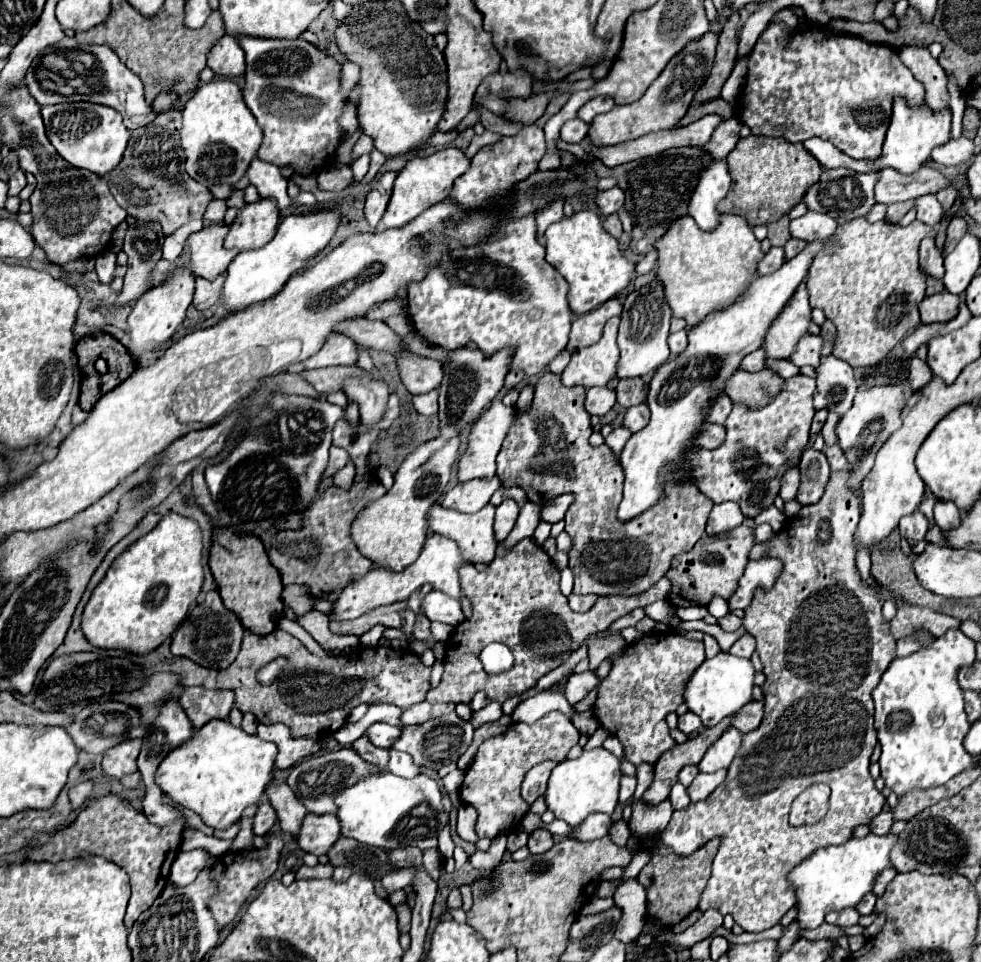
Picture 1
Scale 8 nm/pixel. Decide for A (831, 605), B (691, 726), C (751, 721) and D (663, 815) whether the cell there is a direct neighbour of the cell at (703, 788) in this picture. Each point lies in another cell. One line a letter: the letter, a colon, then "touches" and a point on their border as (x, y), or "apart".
A: touches (712, 791)
B: apart
C: apart
D: apart

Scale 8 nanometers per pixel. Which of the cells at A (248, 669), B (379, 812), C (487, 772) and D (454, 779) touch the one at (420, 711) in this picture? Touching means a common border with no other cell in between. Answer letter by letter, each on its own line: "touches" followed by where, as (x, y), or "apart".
A: touches (413, 704)
B: apart
C: apart
D: apart

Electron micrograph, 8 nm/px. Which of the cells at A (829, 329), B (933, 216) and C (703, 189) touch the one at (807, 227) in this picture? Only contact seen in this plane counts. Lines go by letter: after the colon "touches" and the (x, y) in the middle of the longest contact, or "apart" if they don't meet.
A: apart
B: apart
C: apart

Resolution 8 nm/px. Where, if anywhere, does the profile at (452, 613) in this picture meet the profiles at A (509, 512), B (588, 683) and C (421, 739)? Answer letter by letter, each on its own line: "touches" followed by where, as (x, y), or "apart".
A: apart
B: apart
C: apart

